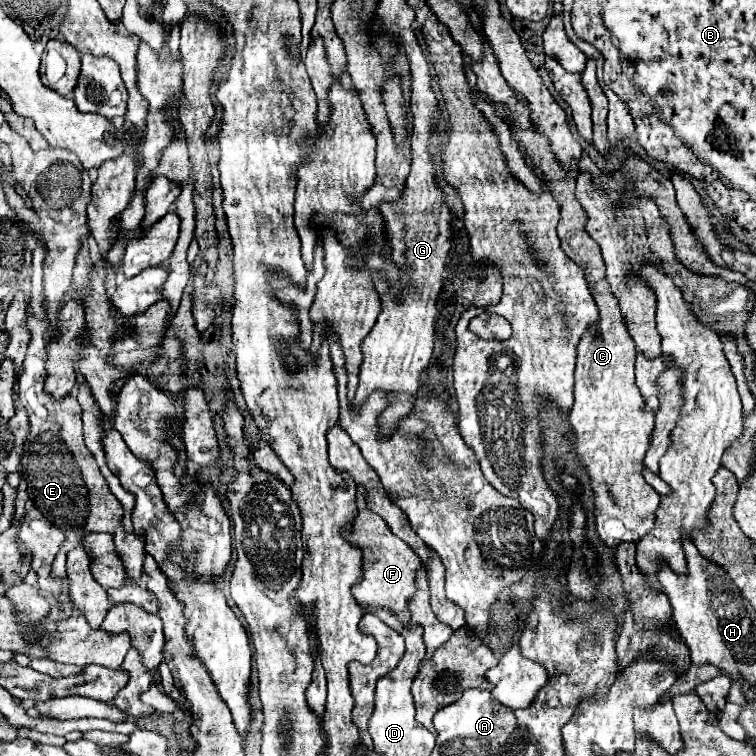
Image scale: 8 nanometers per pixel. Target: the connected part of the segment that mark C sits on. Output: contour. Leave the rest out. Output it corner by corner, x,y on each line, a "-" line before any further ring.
484,36
484,56
480,60
474,60
472,56
464,54
464,64
476,74
476,86
484,94
488,94
492,100
500,100
502,104
508,104
512,108
512,120
520,124
520,132
512,132
512,138
528,148
528,154
536,158
540,168
544,168
544,176
548,180
548,188
552,190
556,202
560,204
560,222
558,222
558,236
562,242
564,252
572,256
572,260
584,270
588,288
596,300
600,322
596,330
600,334
584,334
580,338
578,360
576,360
576,372
574,372
574,406
570,412
570,426
574,432
574,444
576,452
580,456
580,462
586,466
590,478
592,478
592,490
596,498
596,528
600,534
600,540
606,542
610,548
616,548
620,542
640,542
642,536
652,528
654,512
660,504
658,492
646,484
642,476
644,468
644,454
650,446
650,434
654,428
654,414
644,410
644,398
640,396
640,390
634,382
634,340
626,330
624,316
620,316
620,306
616,304
616,296
612,296
612,290
606,282
604,272
604,260
600,246
588,236
586,232
586,212
580,206
574,186
578,178
578,164
576,160
568,164
566,168
556,160
556,154
552,152
552,146
546,136
538,134
534,130
534,124
530,120
530,108
524,104
526,100
520,98
512,88
508,88
508,82
504,80
496,54
490,46
490,42

